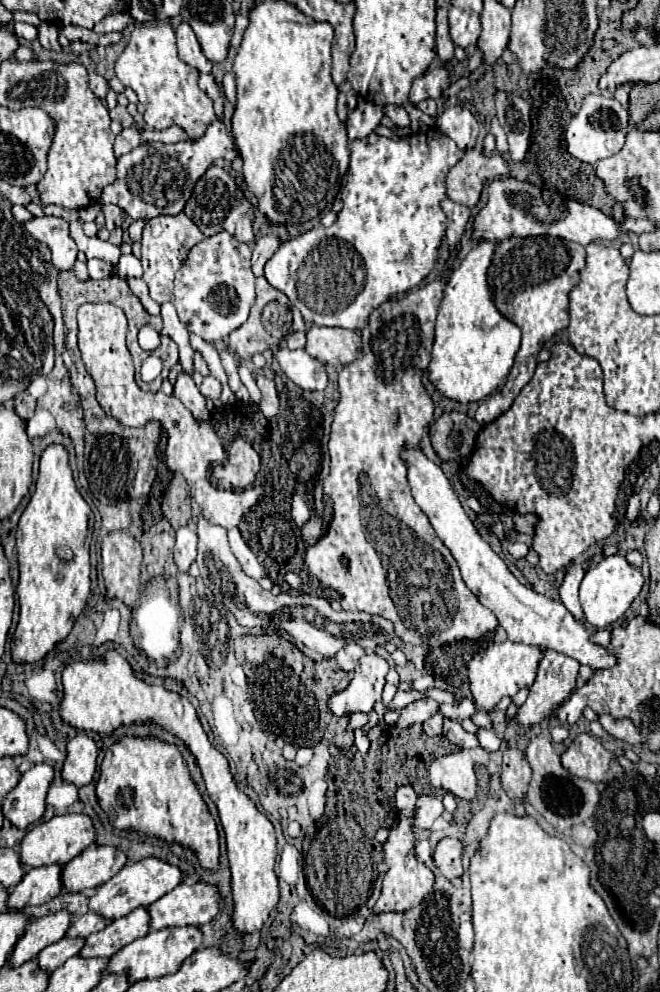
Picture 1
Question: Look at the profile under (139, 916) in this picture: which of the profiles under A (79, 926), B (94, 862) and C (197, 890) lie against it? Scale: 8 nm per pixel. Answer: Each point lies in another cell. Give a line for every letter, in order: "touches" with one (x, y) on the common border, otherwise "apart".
A: touches (97, 931)
B: apart
C: touches (149, 918)

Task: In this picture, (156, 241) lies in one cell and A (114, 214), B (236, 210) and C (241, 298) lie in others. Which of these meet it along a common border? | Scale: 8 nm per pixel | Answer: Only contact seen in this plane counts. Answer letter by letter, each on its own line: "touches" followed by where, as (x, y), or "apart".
A: apart
B: touches (194, 223)
C: touches (182, 265)

